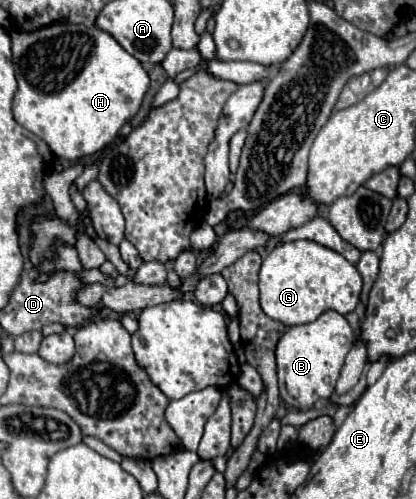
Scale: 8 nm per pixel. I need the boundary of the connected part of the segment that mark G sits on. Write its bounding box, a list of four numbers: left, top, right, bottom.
[260,240,362,326]

